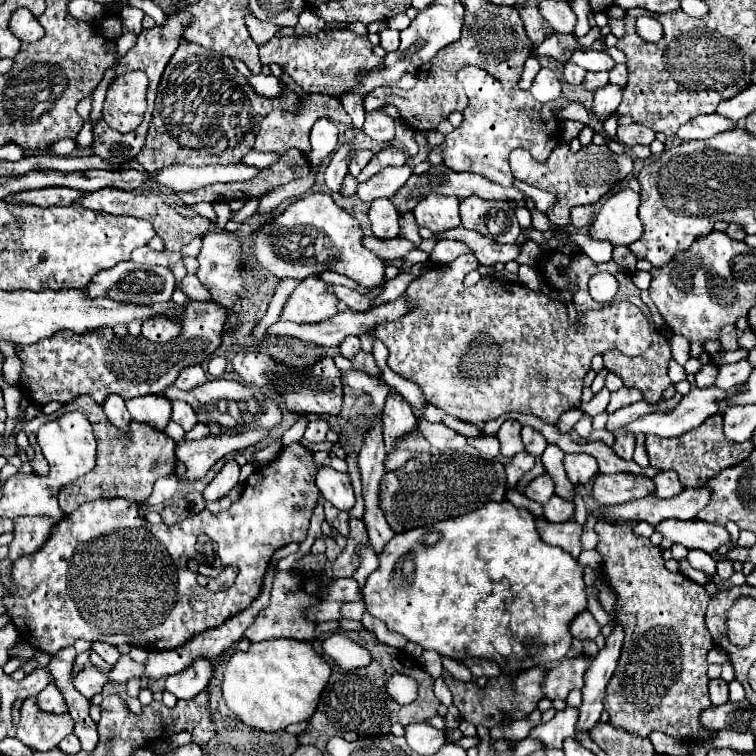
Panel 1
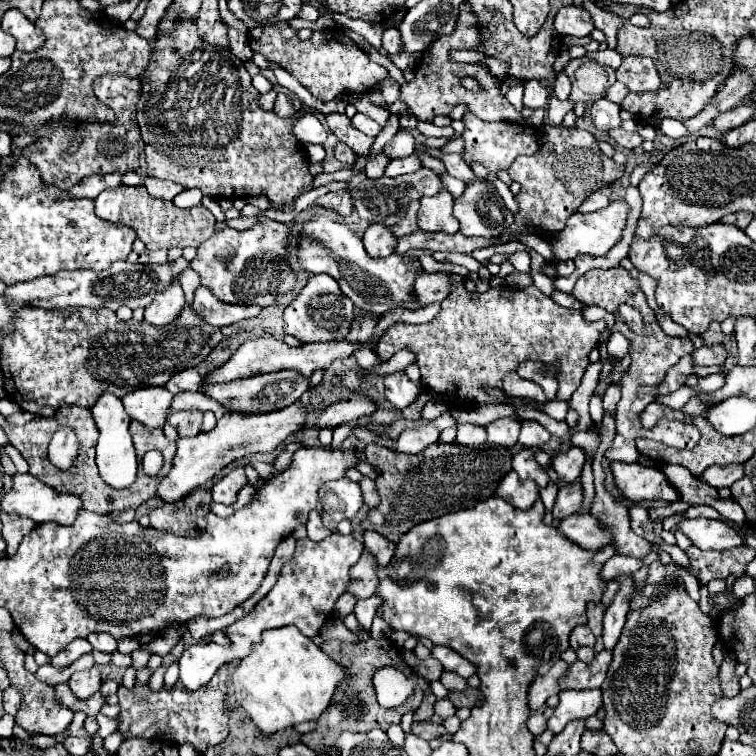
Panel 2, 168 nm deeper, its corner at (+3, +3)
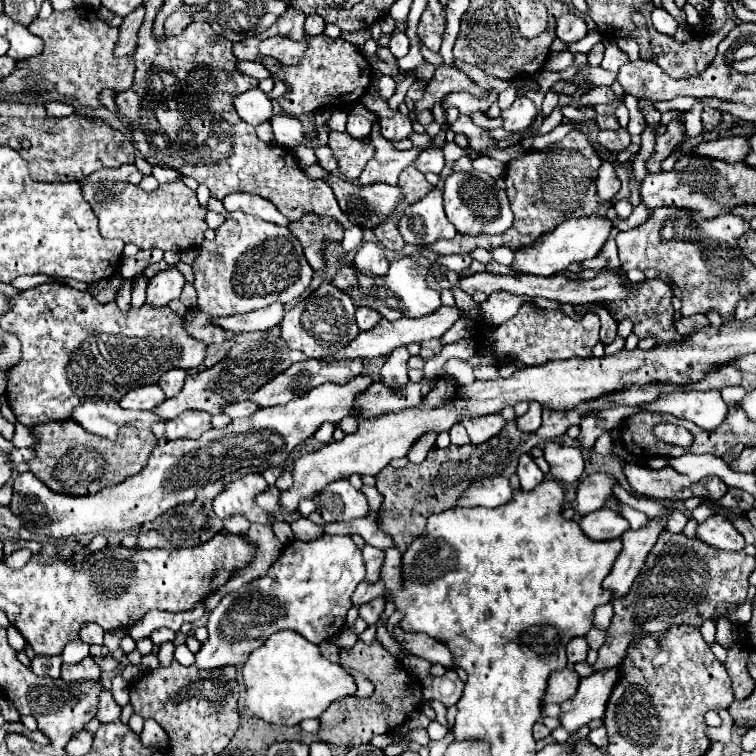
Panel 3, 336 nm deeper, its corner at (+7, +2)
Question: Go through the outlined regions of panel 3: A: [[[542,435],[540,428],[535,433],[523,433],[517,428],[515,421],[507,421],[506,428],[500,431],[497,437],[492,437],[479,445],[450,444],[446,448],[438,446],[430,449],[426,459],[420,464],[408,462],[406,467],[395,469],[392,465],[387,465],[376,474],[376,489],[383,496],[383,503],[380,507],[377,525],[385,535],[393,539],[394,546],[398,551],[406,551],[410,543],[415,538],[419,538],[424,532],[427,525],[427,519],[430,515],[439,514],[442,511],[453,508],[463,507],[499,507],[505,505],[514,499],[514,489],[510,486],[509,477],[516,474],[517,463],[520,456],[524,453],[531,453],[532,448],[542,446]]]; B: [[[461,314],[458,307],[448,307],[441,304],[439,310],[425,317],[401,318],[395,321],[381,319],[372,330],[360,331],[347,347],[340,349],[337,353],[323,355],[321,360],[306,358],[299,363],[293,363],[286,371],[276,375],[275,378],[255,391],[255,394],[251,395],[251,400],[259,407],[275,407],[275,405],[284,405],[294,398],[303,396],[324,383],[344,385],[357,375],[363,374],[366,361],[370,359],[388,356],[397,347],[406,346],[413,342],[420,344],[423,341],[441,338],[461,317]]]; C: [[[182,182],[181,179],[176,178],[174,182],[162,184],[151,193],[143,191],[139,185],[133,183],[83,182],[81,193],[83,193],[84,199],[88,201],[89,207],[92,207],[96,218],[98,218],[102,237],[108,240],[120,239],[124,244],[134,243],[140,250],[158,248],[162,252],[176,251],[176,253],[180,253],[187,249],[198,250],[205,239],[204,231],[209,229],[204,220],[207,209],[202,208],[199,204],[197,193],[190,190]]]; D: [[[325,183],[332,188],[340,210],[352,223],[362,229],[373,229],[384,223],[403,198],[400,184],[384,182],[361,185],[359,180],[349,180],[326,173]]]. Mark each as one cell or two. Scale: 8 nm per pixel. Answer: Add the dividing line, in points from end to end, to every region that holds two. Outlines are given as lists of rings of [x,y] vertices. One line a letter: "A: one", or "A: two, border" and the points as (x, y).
A: two, border (507, 478), (501, 475), (494, 475), (477, 479), (459, 497), (457, 505)
B: two, border (321, 360), (359, 358), (365, 361)
C: one
D: one

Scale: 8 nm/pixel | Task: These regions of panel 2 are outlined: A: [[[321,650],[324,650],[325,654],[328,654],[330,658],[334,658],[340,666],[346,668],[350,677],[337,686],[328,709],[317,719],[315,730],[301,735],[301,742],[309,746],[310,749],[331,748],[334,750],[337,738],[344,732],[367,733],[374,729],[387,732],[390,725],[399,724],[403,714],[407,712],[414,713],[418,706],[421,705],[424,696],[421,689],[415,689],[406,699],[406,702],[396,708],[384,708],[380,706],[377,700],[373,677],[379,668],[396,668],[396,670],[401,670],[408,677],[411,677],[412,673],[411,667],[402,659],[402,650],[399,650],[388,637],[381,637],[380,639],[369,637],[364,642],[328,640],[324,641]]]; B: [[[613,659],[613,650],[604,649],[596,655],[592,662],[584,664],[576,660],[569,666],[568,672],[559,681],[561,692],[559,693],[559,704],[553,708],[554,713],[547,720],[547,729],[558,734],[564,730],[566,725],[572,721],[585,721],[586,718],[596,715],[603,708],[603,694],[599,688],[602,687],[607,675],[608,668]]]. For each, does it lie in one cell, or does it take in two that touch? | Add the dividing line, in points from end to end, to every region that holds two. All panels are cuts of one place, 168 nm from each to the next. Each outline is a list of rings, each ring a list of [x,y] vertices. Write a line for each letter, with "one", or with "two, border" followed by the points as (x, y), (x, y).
A: one
B: two, border (598, 688), (564, 688), (561, 690)

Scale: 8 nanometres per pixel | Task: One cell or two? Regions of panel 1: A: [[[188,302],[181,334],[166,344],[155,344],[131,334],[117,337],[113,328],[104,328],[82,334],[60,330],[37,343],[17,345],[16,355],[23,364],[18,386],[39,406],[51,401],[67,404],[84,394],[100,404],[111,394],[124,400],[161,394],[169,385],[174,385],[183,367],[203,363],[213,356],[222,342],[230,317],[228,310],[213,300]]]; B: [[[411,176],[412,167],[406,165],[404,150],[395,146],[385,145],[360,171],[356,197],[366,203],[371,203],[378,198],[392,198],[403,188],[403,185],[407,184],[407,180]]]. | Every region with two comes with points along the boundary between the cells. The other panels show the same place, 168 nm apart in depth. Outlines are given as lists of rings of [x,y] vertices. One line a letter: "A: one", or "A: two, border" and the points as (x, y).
A: one
B: two, border (405, 164), (382, 168), (365, 181), (359, 183)

